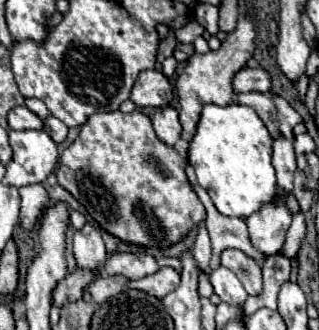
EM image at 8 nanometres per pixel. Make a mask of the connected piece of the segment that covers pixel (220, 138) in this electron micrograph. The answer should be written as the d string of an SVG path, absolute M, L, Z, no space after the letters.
M238 103L226 107L206 105L200 115L198 131L190 141L188 161L196 171L198 185L208 191L222 215L246 219L276 197L272 137L252 107Z

